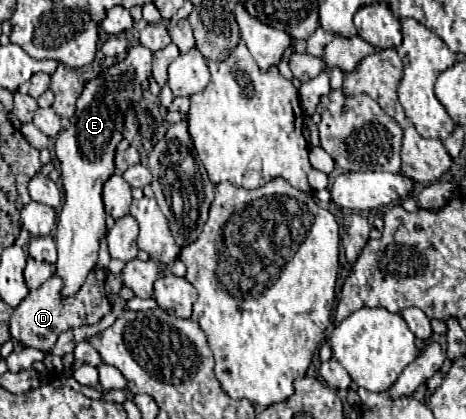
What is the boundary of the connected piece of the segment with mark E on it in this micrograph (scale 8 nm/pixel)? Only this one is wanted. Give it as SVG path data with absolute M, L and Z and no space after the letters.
M133 44L127 56L105 68L97 78L85 82L77 100L77 110L71 118L71 128L61 130L55 142L55 154L61 164L61 180L65 188L65 206L57 218L57 274L63 278L63 294L73 296L85 282L87 274L95 268L99 240L105 236L105 210L103 210L103 184L115 170L113 158L117 144L123 140L123 118L131 102L143 98L143 88L151 78L153 52L143 44Z

